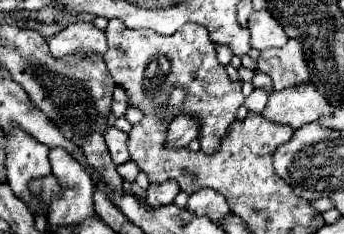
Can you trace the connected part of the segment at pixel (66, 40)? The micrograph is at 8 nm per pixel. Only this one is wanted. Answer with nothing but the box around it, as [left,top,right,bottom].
[49,23,105,57]

